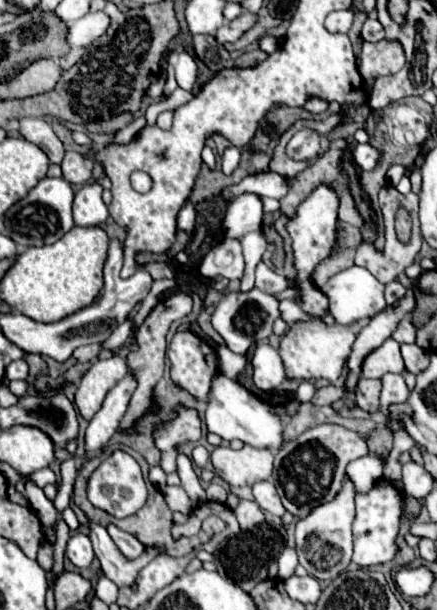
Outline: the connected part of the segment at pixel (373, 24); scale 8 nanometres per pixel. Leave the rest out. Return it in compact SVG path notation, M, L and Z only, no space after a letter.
M367 18L365 24L363 24L363 30L361 30L361 38L365 42L379 42L379 40L383 40L385 32L383 32L383 26L379 24L379 20Z

